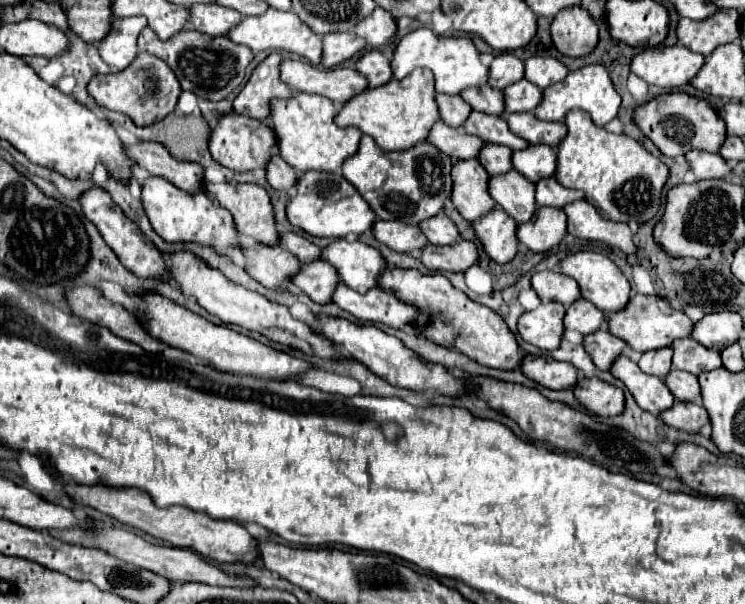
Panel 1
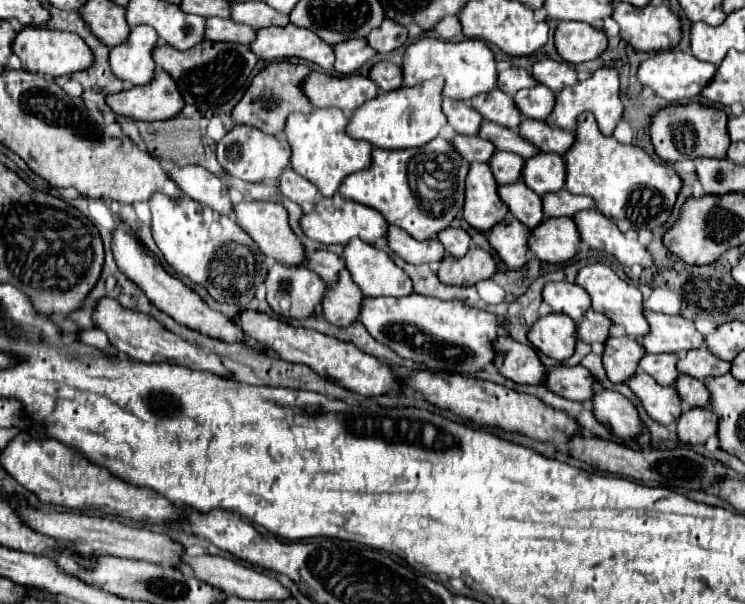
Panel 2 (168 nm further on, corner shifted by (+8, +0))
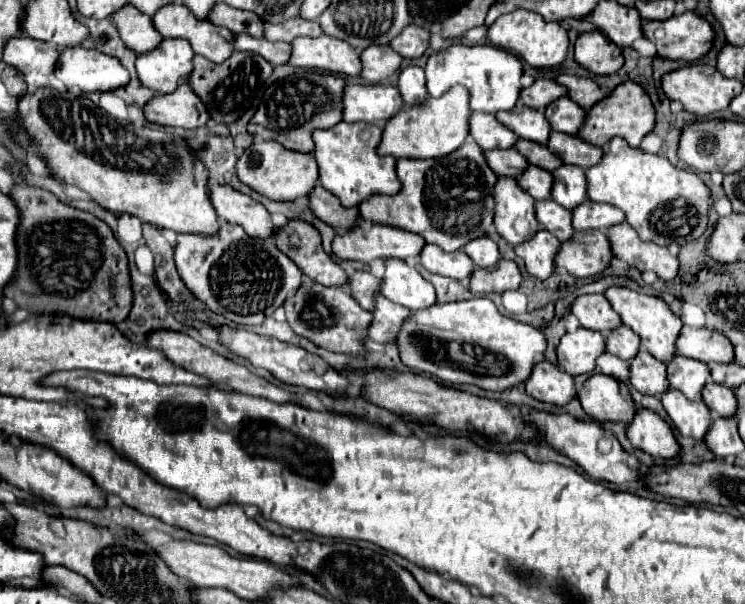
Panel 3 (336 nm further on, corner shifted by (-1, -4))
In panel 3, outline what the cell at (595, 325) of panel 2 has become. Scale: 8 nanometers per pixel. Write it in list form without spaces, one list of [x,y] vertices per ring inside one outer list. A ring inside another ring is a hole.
[[[621,326],[617,328],[617,332],[607,334],[607,352],[619,356],[625,362],[633,360],[639,348],[641,348],[641,338],[635,332],[631,332],[627,326]]]

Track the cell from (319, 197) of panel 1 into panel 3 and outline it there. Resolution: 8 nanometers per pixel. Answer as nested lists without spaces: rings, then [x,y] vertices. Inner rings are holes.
[[[363,220],[363,224],[359,224],[357,228],[351,228],[351,230],[335,236],[333,254],[339,260],[355,260],[355,262],[371,264],[377,258],[381,258],[381,260],[387,260],[387,258],[405,260],[409,256],[419,256],[425,244],[427,244],[425,238],[417,236],[413,232],[401,232],[397,228],[381,228],[381,224],[369,224]]]

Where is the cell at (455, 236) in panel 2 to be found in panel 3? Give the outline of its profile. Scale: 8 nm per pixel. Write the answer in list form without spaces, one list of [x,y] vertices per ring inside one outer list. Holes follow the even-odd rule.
[[[483,238],[483,240],[471,240],[465,246],[465,254],[475,262],[475,266],[479,268],[493,268],[499,260],[499,246],[491,240],[491,238]]]

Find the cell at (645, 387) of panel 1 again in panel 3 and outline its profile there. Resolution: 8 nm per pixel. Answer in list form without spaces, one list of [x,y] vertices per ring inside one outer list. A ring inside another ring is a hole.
[[[677,390],[665,392],[661,396],[661,402],[681,436],[691,436],[695,440],[705,438],[713,422],[711,410],[705,408],[705,402],[691,402]]]

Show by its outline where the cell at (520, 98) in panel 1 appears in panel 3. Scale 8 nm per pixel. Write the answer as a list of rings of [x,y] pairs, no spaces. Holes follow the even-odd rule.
[[[567,96],[557,100],[557,104],[549,104],[549,108],[545,110],[545,116],[551,122],[553,130],[565,132],[571,136],[577,136],[587,120],[587,112]]]

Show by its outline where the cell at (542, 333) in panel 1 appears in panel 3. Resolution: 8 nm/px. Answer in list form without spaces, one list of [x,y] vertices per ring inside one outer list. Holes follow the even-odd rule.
[[[587,328],[567,332],[557,348],[559,366],[563,366],[565,372],[571,376],[591,374],[597,366],[597,358],[603,352],[605,352],[603,334]]]

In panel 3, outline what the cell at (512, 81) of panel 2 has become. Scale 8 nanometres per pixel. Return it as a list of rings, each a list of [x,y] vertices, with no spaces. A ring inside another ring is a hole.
[[[539,78],[535,80],[535,84],[531,88],[525,88],[521,92],[521,102],[527,104],[529,108],[535,110],[545,110],[551,102],[559,100],[567,96],[567,88],[557,84],[555,80],[547,80],[547,78]]]

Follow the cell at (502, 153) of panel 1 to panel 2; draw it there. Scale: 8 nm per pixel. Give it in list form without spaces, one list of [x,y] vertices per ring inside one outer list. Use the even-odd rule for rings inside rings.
[[[496,150],[490,158],[490,170],[498,184],[510,184],[520,180],[520,168],[524,166],[524,158],[512,154],[512,152],[500,152]]]

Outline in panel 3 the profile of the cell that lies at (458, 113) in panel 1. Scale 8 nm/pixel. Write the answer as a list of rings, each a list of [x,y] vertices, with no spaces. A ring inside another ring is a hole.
[[[473,112],[469,118],[471,126],[471,136],[473,140],[483,148],[483,150],[493,150],[493,148],[513,148],[519,140],[515,132],[505,128],[495,114],[483,114],[483,112]]]

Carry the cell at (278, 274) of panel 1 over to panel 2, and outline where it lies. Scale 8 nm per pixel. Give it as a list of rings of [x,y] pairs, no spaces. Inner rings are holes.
[[[274,262],[266,276],[266,300],[280,316],[308,318],[320,302],[324,282],[306,266]]]

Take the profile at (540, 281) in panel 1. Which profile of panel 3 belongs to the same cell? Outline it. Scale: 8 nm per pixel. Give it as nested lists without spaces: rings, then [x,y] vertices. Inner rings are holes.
[[[603,294],[579,296],[573,302],[571,312],[579,318],[583,328],[597,330],[597,332],[603,332],[603,334],[613,332],[623,324],[621,316],[611,308],[609,300]]]

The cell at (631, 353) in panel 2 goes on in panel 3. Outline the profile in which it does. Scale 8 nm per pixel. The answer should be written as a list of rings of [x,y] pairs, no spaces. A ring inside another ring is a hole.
[[[639,352],[631,360],[631,386],[635,386],[641,394],[647,396],[661,396],[669,390],[667,380],[667,366],[661,364],[657,358],[649,356],[649,352]]]

